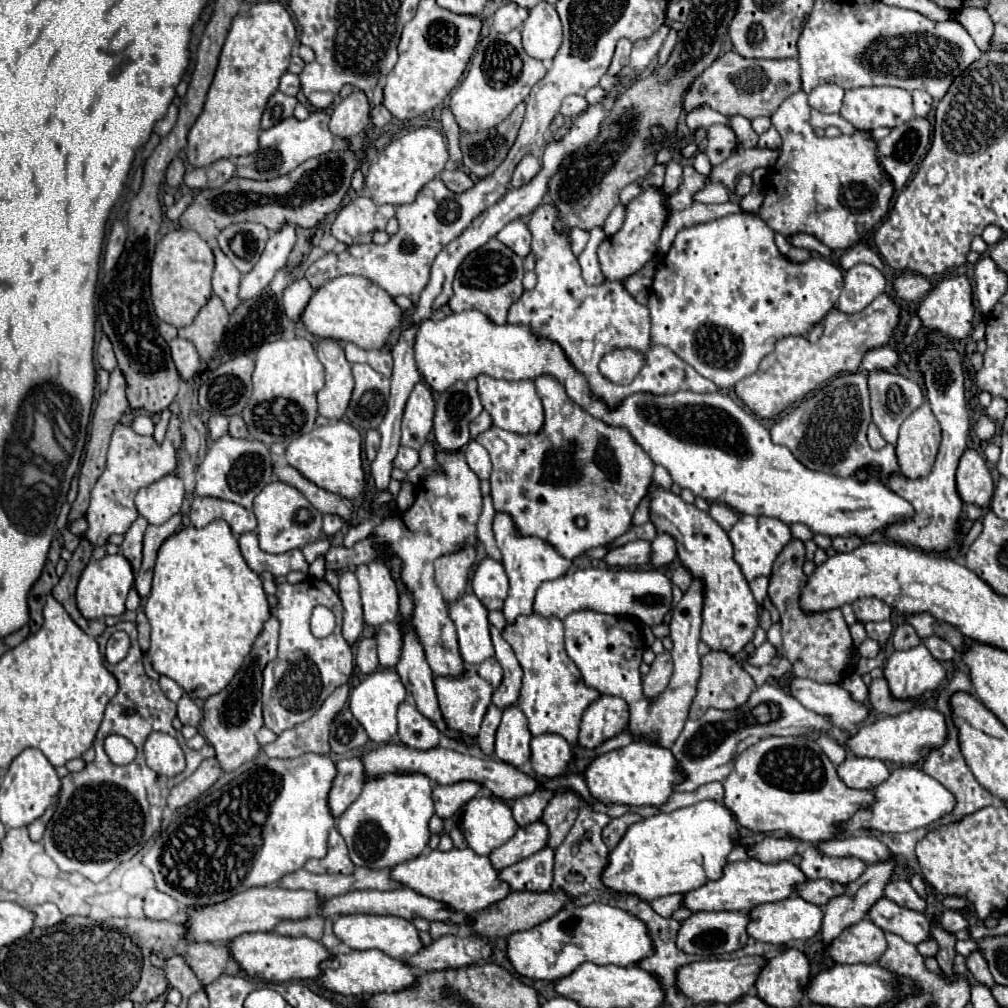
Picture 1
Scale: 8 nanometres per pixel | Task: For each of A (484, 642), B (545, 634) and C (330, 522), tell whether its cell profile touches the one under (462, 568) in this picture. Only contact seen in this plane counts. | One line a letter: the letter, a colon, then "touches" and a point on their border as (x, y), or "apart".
A: touches (458, 599)
B: apart
C: apart

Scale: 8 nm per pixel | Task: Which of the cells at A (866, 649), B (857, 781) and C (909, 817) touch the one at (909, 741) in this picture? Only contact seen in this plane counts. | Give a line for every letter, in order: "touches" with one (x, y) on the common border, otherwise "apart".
A: apart
B: touches (874, 757)
C: touches (905, 765)

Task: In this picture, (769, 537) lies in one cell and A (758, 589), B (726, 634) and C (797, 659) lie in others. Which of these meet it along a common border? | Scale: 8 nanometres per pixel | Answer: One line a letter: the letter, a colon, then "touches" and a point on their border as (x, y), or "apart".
A: touches (758, 577)
B: touches (735, 560)
C: touches (777, 555)

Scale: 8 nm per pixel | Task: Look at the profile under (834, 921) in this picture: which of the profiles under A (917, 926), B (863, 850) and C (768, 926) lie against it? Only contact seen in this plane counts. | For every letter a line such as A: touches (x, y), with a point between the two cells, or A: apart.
A: touches (873, 905)
B: touches (881, 862)
C: touches (822, 921)

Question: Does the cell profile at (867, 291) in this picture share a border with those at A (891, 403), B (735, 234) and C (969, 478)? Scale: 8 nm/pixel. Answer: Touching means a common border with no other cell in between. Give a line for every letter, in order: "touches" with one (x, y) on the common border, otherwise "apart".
A: apart
B: touches (841, 289)
C: apart

